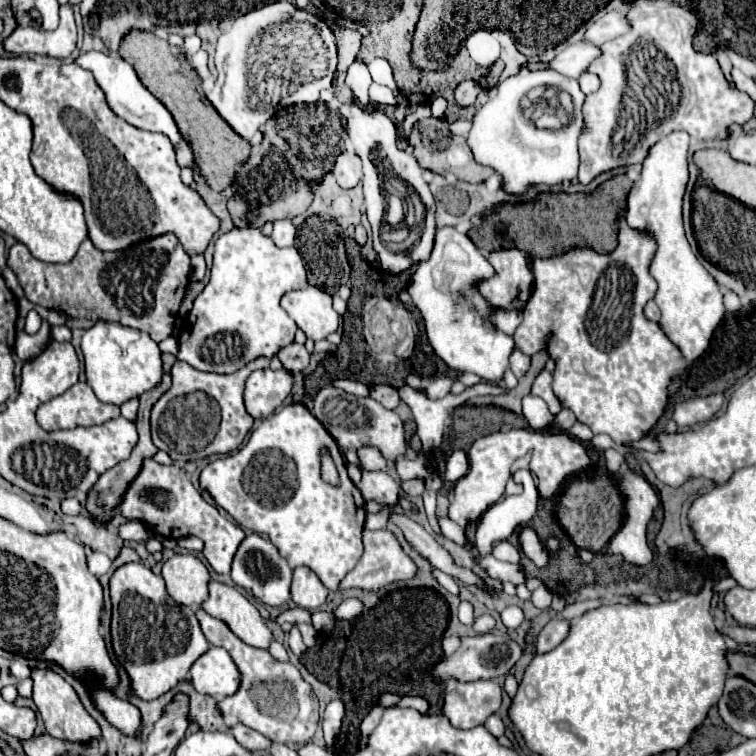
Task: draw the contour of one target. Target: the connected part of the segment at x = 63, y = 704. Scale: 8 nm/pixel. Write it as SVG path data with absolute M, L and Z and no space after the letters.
M32 668L32 680L34 680L34 694L32 700L40 710L40 716L46 724L46 732L54 738L72 740L72 742L84 742L92 736L100 736L100 726L94 722L94 718L84 710L76 690L52 668Z

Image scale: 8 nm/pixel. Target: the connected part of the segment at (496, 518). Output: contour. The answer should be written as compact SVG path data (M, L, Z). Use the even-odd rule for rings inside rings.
M518 470L514 480L524 480L520 494L506 496L500 504L490 506L476 526L476 550L480 556L490 556L492 542L506 540L518 526L524 526L538 510L538 490L528 470Z

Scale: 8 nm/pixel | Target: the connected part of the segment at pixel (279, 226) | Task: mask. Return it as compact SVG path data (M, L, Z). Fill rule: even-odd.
M278 220L274 222L274 230L270 234L272 242L278 246L278 248L286 248L286 246L292 246L294 244L294 236L296 236L296 228L290 220Z

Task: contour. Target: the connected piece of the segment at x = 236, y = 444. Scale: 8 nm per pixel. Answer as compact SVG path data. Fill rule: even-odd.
M258 356L232 374L216 374L200 372L190 364L176 360L172 366L170 390L164 392L152 406L152 440L156 448L182 460L226 454L240 448L244 436L254 424L254 420L246 414L242 402L244 380L252 370L268 368L268 364L270 360L266 356Z

